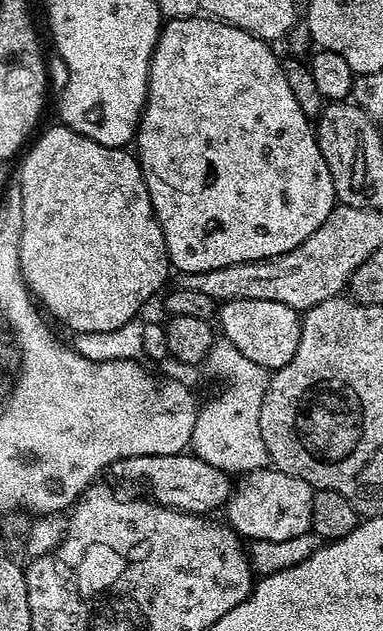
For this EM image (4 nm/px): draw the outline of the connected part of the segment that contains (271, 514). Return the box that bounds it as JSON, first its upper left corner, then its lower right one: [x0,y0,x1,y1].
[225,467,314,542]

